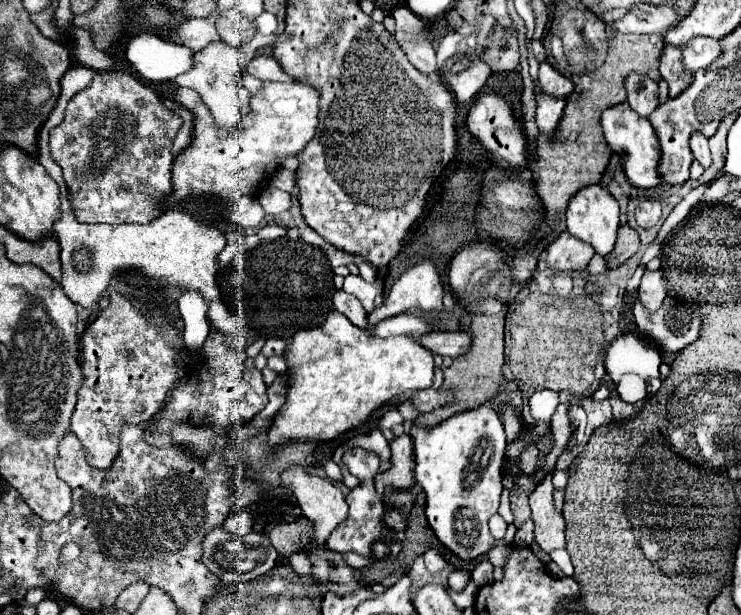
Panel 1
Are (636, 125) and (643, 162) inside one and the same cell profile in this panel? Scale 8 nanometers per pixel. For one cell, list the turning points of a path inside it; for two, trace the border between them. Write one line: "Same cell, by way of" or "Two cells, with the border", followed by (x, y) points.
Same cell, by way of (630, 139)

